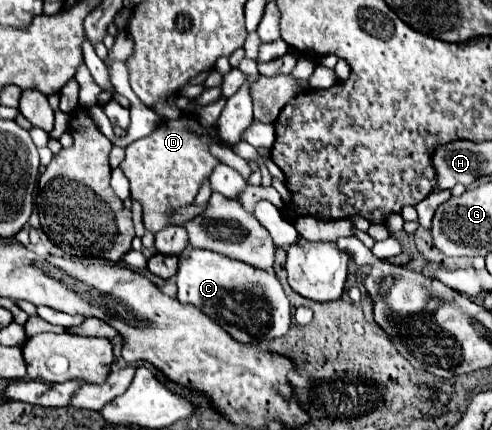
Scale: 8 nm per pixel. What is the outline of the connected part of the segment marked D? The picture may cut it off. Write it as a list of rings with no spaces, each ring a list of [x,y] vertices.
[[[182,114],[178,120],[164,120],[150,136],[140,138],[136,142],[132,142],[126,148],[126,158],[120,164],[124,176],[130,180],[130,194],[132,198],[138,198],[142,202],[144,208],[144,226],[146,230],[150,230],[152,234],[156,234],[158,230],[162,230],[164,226],[168,226],[168,212],[180,208],[180,206],[188,206],[192,204],[194,196],[198,194],[202,182],[206,178],[210,178],[212,170],[220,164],[218,158],[210,152],[212,144],[222,144],[220,136],[218,136],[218,128],[216,126],[202,126],[200,120],[194,114]]]

